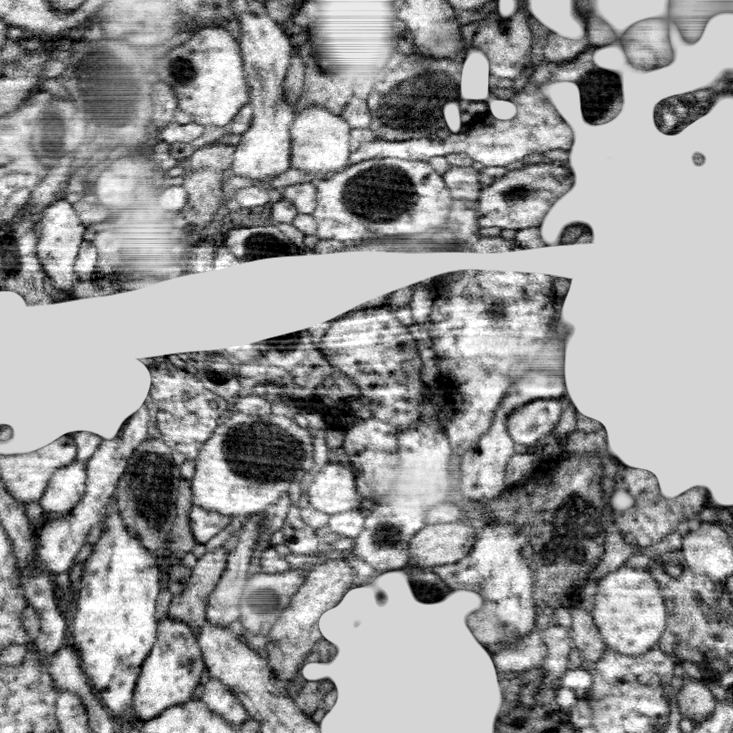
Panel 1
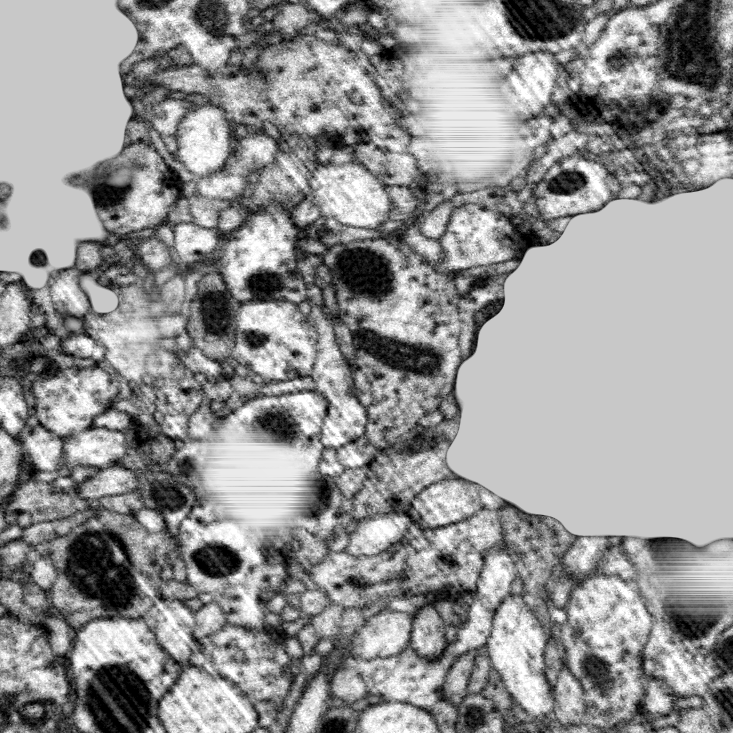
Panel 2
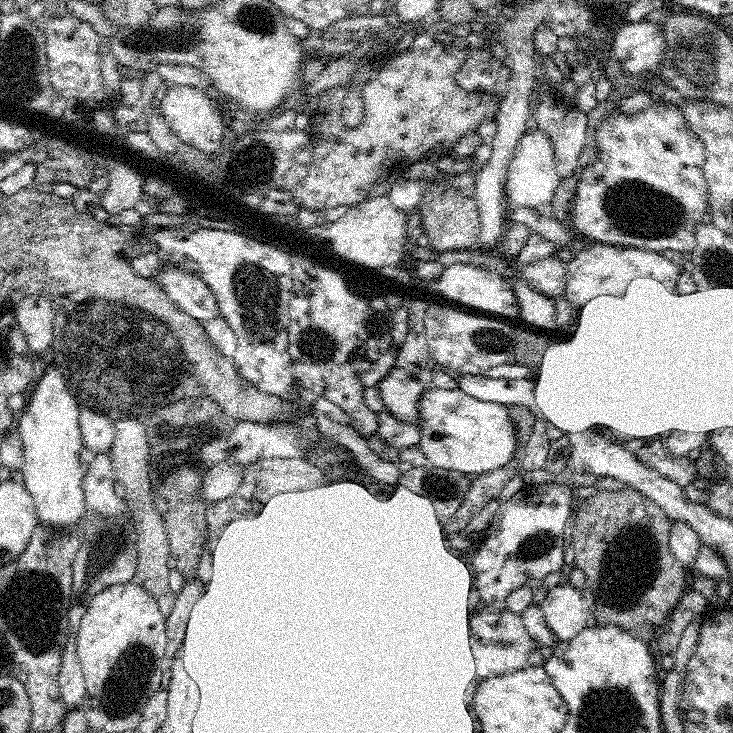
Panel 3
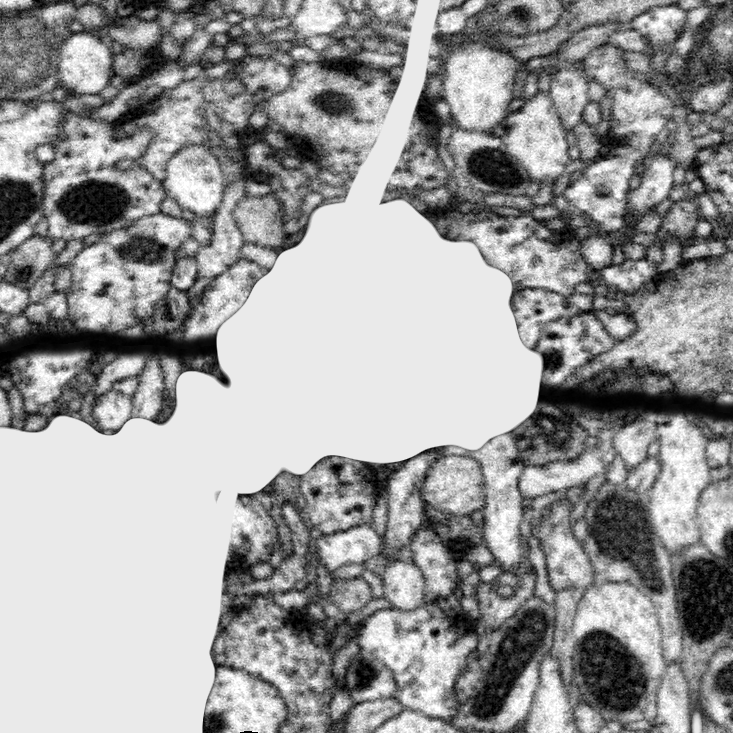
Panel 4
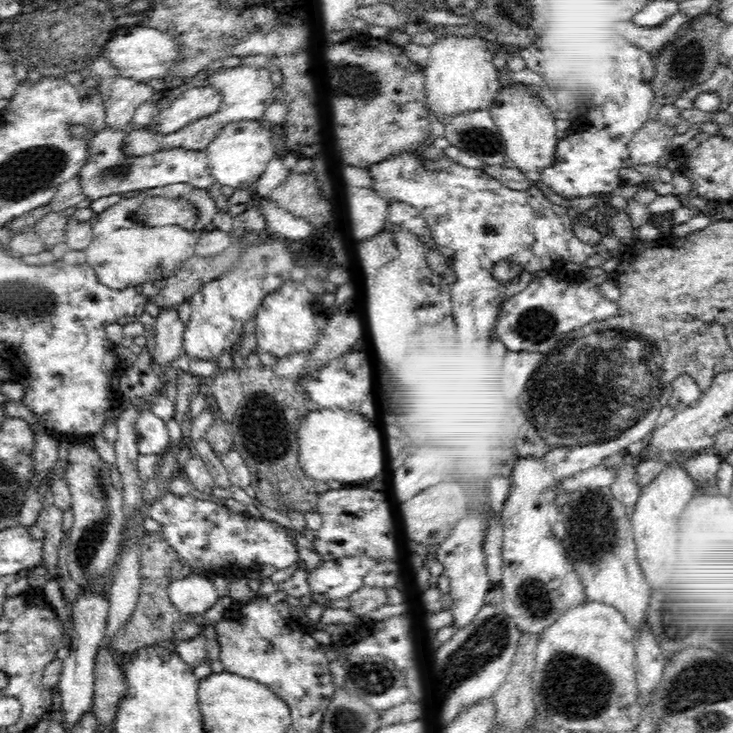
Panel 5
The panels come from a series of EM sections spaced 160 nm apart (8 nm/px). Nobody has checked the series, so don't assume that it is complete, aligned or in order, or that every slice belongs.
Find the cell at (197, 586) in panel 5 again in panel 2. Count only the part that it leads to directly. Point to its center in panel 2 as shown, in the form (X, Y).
(173, 623)

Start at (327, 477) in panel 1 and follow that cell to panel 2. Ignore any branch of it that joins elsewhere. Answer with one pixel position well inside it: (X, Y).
(346, 420)

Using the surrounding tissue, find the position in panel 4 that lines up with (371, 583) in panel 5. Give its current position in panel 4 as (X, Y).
(357, 565)

